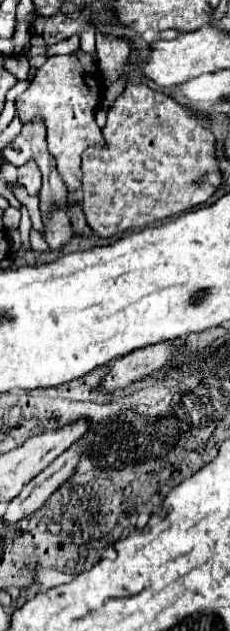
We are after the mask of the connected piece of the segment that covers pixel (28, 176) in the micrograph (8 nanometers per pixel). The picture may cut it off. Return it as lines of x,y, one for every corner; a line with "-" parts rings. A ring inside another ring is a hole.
29,160
27,164
17,168
17,174
19,174
19,184
25,186
31,196
37,196
41,190
41,172
39,172
37,164
33,160

